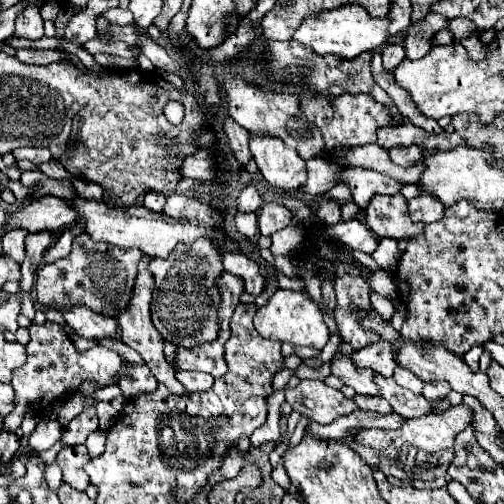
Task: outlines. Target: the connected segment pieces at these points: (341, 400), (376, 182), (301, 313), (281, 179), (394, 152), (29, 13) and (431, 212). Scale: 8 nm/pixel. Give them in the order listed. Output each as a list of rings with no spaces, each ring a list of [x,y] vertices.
[[[301,379],[295,389],[287,389],[287,403],[293,407],[293,411],[299,411],[303,417],[321,425],[327,425],[357,409],[357,405],[341,391],[315,379]]]
[[[347,167],[341,171],[341,175],[337,177],[337,181],[347,183],[351,187],[353,193],[353,201],[365,209],[367,203],[371,201],[373,195],[381,193],[381,195],[397,195],[403,189],[403,183],[379,173],[379,171],[369,171],[369,169],[361,169],[361,167]]]
[[[277,289],[271,295],[271,299],[257,309],[255,329],[259,331],[261,337],[287,341],[291,345],[307,345],[313,349],[323,349],[325,343],[329,341],[329,329],[323,321],[319,307],[311,299],[305,299],[299,291],[289,291],[289,289]]]
[[[251,133],[249,149],[261,175],[273,187],[297,191],[305,183],[305,161],[281,139],[263,133]]]
[[[409,145],[409,147],[393,147],[389,151],[389,157],[393,163],[401,165],[401,167],[409,167],[411,163],[415,163],[417,159],[421,159],[421,147],[417,145]]]
[[[29,5],[25,11],[21,11],[15,19],[15,37],[21,39],[39,39],[43,37],[43,19],[39,15],[37,5]]]
[[[421,193],[415,199],[409,199],[409,215],[413,221],[423,221],[423,223],[435,223],[443,217],[443,203],[435,195],[425,195]]]

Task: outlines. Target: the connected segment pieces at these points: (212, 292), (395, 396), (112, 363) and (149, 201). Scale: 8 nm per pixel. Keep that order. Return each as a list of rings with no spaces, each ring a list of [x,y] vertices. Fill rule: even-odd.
[[[197,239],[195,243],[191,243],[191,247],[175,247],[175,251],[167,259],[153,259],[149,269],[155,277],[151,317],[153,317],[153,325],[163,335],[163,339],[179,347],[195,347],[199,343],[207,343],[215,339],[217,337],[217,301],[219,301],[215,279],[221,275],[223,263],[211,239]]]
[[[381,377],[375,379],[379,383],[381,389],[381,397],[385,397],[389,401],[389,405],[393,407],[393,411],[397,415],[404,418],[420,417],[428,414],[437,405],[443,403],[443,399],[435,399],[435,401],[427,401],[423,395],[413,393],[409,389],[399,387],[391,377]]]
[[[45,321],[43,325],[31,323],[29,335],[31,335],[31,341],[27,343],[27,361],[13,371],[11,385],[15,389],[17,405],[15,405],[15,411],[5,417],[5,425],[3,425],[5,431],[15,431],[21,425],[25,411],[29,411],[29,405],[35,405],[41,401],[53,403],[55,399],[65,397],[67,391],[77,391],[83,379],[95,381],[101,387],[111,385],[115,379],[115,371],[121,367],[121,357],[109,347],[95,345],[83,353],[77,351],[75,345],[69,341],[67,333],[63,331],[63,327],[59,327],[53,321]]]
[[[145,193],[145,197],[143,197],[143,205],[147,207],[147,209],[151,209],[151,211],[163,211],[163,205],[165,205],[165,195],[159,195],[159,193]]]

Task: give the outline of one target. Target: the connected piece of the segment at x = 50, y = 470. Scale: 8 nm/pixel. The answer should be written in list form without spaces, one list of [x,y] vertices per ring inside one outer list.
[[[47,465],[47,471],[45,471],[45,479],[47,479],[47,485],[53,489],[53,491],[57,491],[59,489],[59,485],[61,485],[61,471],[59,471],[59,467],[57,465]]]

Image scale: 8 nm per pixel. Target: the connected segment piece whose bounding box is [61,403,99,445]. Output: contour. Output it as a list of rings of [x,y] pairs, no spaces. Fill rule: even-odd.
[[[91,403],[89,407],[83,409],[81,415],[77,415],[63,431],[61,441],[65,445],[81,445],[85,443],[87,435],[91,431],[95,431],[99,427],[99,419],[97,419],[97,411],[95,411],[95,403]]]

